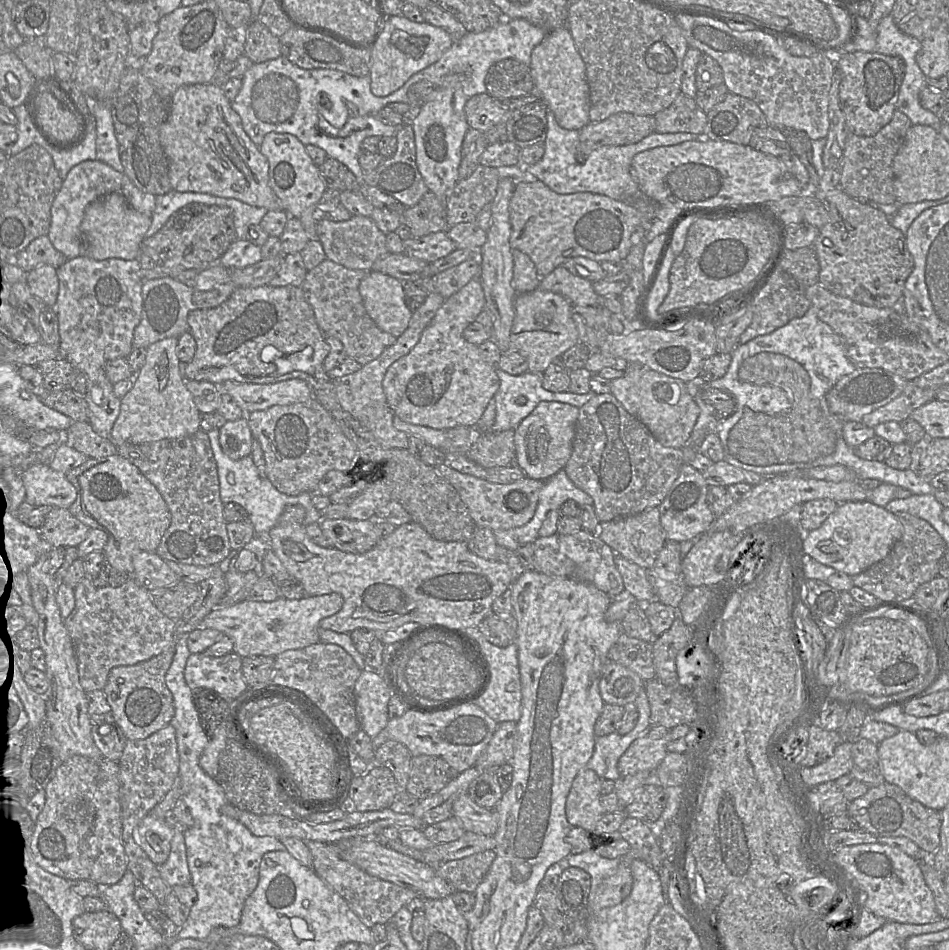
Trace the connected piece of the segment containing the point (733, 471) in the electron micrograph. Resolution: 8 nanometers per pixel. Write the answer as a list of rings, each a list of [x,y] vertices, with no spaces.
[[[725,460],[712,463],[701,472],[708,486],[728,487],[736,483],[748,483],[751,486],[759,484],[764,476],[733,466]]]

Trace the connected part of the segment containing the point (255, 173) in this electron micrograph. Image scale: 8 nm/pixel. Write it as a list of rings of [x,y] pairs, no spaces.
[[[207,83],[176,89],[169,114],[160,127],[159,140],[168,160],[172,190],[233,198],[251,206],[282,210],[269,184],[268,159],[243,130],[222,86]]]

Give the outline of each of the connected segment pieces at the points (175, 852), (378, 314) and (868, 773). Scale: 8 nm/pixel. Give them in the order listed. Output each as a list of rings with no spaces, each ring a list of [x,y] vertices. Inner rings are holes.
[[[175,826],[171,841],[171,850],[167,861],[158,866],[161,878],[170,887],[191,883],[191,874],[187,862],[184,834]]]
[[[369,270],[359,292],[368,315],[382,331],[397,338],[408,328],[413,311],[405,303],[401,280]]]
[[[859,738],[853,742],[853,767],[850,774],[869,787],[885,782],[877,750],[878,744],[868,739]]]

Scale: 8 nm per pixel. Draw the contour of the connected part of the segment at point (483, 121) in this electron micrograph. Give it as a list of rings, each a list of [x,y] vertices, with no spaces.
[[[487,92],[470,97],[465,104],[465,114],[469,127],[481,132],[487,132],[500,122],[506,124],[507,111],[508,109],[499,100],[490,96]]]

